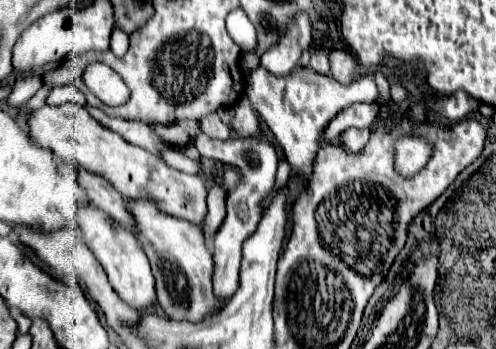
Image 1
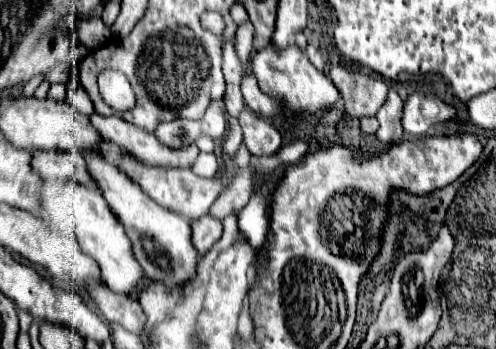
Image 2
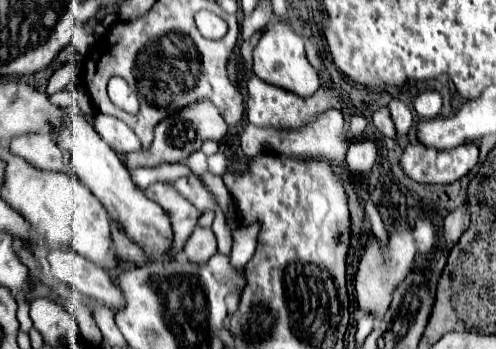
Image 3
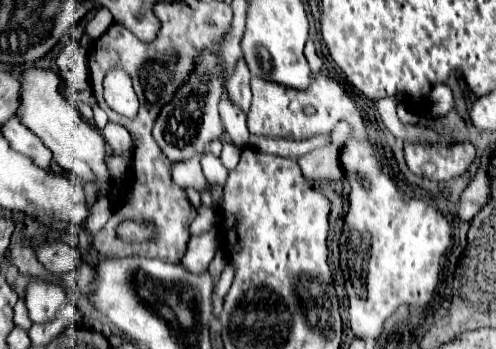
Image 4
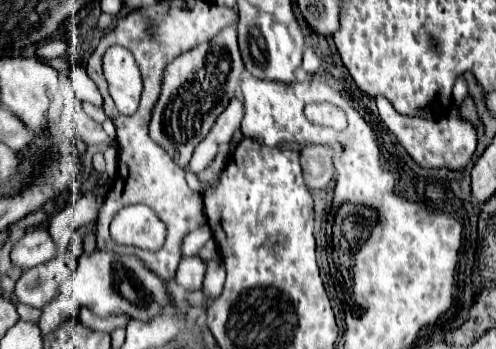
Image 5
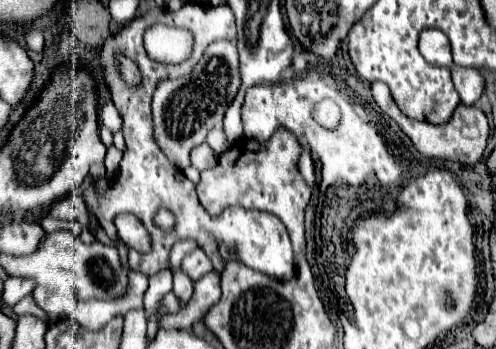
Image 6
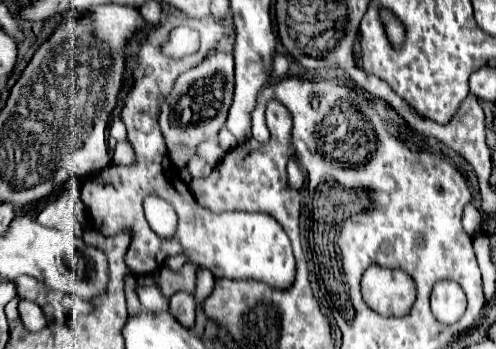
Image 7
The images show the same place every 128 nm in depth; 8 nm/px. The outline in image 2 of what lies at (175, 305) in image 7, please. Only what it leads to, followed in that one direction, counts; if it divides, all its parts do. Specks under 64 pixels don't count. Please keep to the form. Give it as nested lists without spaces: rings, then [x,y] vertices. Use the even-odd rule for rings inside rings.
[[[202,216],[192,222],[192,244],[198,254],[206,254],[216,240],[222,236],[222,222],[212,216]]]

